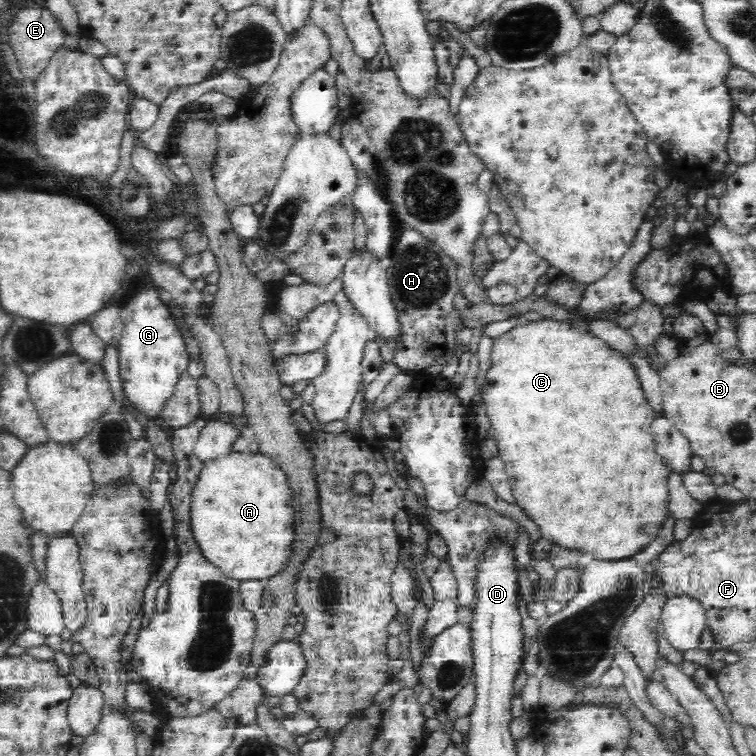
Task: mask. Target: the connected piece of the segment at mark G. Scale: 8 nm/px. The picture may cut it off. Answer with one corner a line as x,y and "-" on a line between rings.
142,288
121,307
124,321
119,343
120,380
126,400
148,418
158,418
161,404
172,394
174,385
189,364
188,339
178,326
176,315
164,304
154,288

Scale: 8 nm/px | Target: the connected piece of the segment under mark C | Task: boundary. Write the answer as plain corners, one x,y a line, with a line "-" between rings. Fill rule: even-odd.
540,319
530,321
523,326
514,326
494,339
491,354
492,367
486,372
482,386
482,402
491,424
490,437
496,440
498,457
503,461
511,486
510,492
514,504
520,507
524,516
537,526
539,536
562,548
577,551
578,554
593,554
594,559
603,562
630,560
646,548
660,532
660,524
668,518
669,488
668,478
671,471
662,456
656,454
650,422
656,416
655,410
648,404
632,367
625,356
608,346
608,343
589,330
580,326
568,326
565,321

